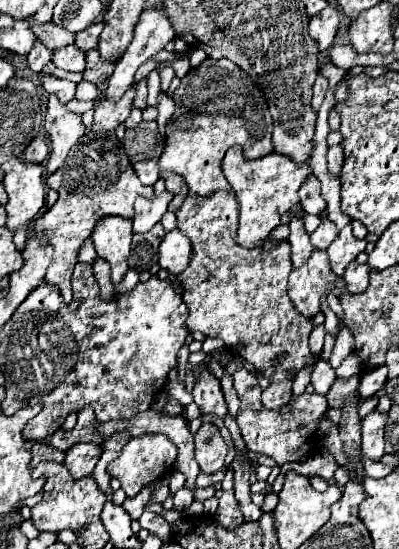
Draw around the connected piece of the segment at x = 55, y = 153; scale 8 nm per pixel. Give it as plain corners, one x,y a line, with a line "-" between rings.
49,94
49,110
43,126
51,144
47,172
53,174
65,162
67,152
85,134
85,124
79,114
73,114
71,110
67,110
67,106
57,100
55,94

